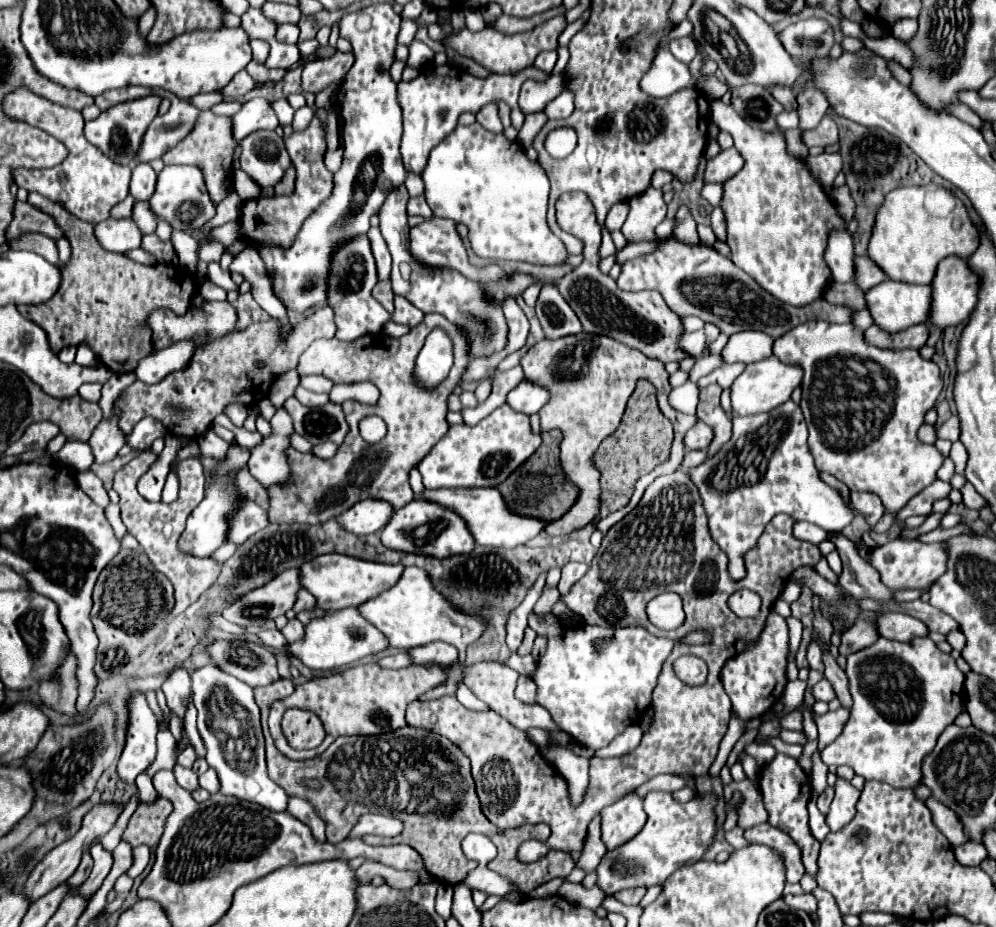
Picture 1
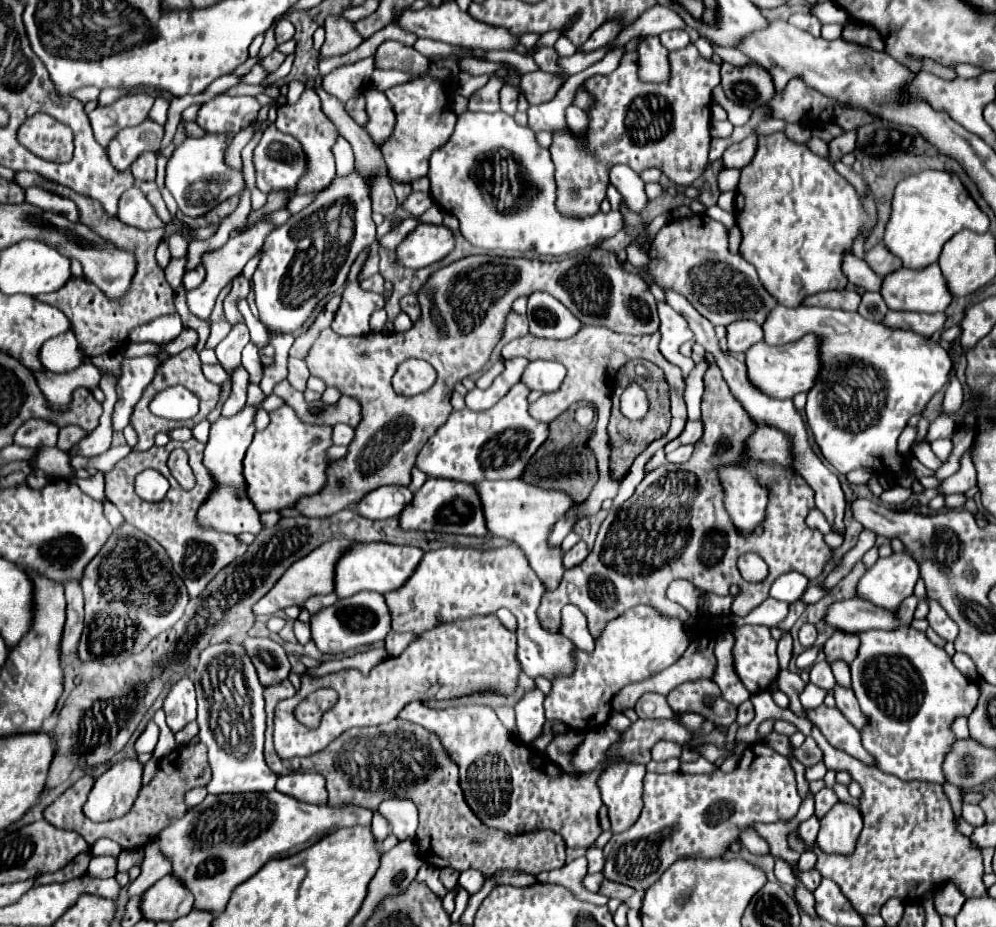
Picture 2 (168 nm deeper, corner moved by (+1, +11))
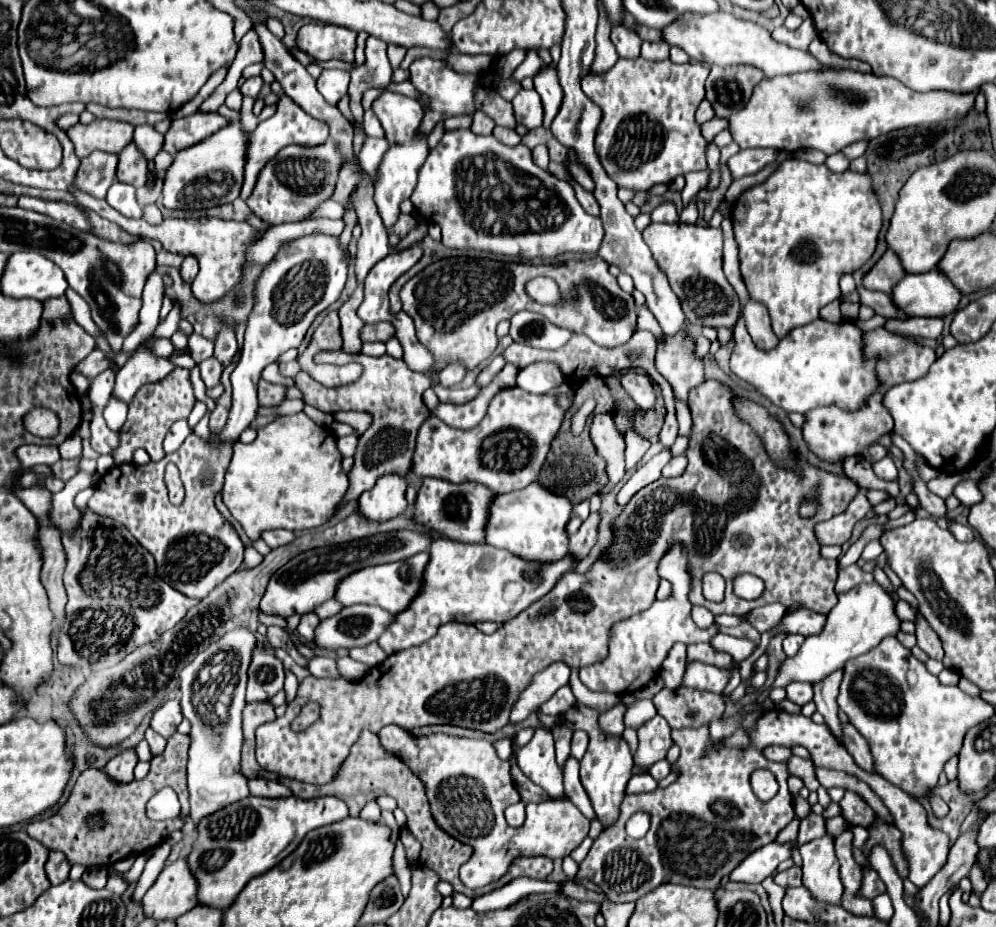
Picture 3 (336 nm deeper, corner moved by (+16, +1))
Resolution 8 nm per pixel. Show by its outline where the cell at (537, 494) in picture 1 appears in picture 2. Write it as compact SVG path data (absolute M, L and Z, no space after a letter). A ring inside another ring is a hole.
M571 405L567 411L563 411L555 421L549 423L549 437L547 441L537 449L535 457L531 457L527 469L523 471L521 481L527 481L535 487L543 489L555 489L555 491L565 491L567 495L573 497L575 503L583 503L595 481L597 481L597 467L595 467L595 457L591 449L585 445L587 435L593 431L593 427L581 427L573 413L577 405Z

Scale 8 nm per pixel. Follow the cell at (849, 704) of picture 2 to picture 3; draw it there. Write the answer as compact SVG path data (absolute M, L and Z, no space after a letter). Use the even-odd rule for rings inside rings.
M844 723L842 727L844 727L844 745L848 753L854 757L856 765L868 773L876 773L876 769L872 767L872 753L868 747L868 741L850 723Z

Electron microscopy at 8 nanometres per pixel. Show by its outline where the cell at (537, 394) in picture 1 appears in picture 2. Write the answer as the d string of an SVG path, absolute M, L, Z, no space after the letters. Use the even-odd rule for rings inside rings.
M531 361L521 377L521 383L531 391L553 393L559 389L565 377L565 367L555 361Z

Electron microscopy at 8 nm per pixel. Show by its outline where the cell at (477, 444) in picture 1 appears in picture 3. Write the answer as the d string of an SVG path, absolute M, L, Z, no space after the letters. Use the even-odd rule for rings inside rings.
M510 387L504 391L498 391L492 401L488 403L484 419L468 431L452 429L446 423L442 423L438 417L430 417L422 423L416 439L416 451L414 451L414 473L420 477L438 477L452 483L466 483L476 481L492 489L494 493L508 493L518 491L534 483L544 467L546 455L550 451L552 439L556 437L560 425L564 419L564 409L558 405L556 395L532 395L528 391L518 391L518 387Z

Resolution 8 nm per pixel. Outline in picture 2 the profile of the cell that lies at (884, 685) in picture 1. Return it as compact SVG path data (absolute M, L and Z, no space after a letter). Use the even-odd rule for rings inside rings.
M901 627L895 631L867 631L861 633L861 647L851 661L853 691L861 705L861 713L867 717L867 725L859 731L863 749L871 753L875 765L885 773L897 775L901 781L931 781L943 783L941 763L955 741L949 725L957 715L971 715L979 699L979 687L967 679L945 653L945 649L933 645L923 631L913 627Z

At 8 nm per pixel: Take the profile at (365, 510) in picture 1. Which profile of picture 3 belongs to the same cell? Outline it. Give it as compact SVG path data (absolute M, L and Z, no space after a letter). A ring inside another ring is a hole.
M384 475L376 481L376 487L360 495L360 511L370 521L388 521L406 511L406 487L408 481L402 475Z

